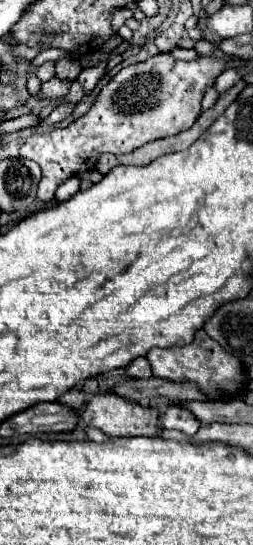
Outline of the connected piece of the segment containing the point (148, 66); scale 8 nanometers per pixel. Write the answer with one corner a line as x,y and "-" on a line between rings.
159,53
143,63
121,69
99,93
95,105
69,127
55,127
49,133
31,135
19,149
23,159
37,161
43,177
37,189
37,199
51,201
57,187
69,177
93,171
101,153
131,153
133,149
169,135
189,129
199,113
201,99
215,77
225,69
225,59
201,57
197,61
179,61
169,53

